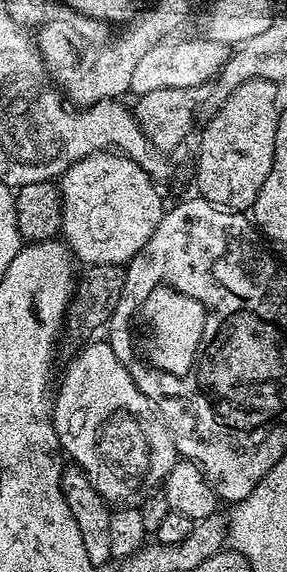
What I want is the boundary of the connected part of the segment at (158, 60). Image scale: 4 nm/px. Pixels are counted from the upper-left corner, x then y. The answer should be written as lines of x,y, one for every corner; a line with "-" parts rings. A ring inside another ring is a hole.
197,36
195,40
164,40
147,50
134,67
130,91
134,95
163,89
198,89
207,80
212,81
221,71
230,54
230,47

